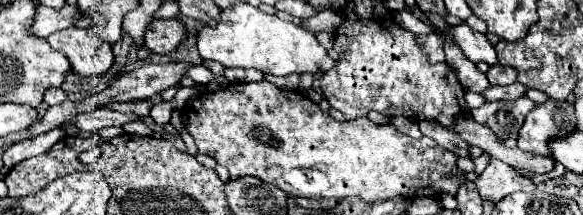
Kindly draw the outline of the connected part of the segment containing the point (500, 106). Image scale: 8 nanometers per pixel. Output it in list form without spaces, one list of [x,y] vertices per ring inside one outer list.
[[[529,98],[519,100],[499,100],[487,102],[481,108],[471,110],[471,116],[493,130],[497,138],[517,138],[517,132],[523,126],[525,116],[535,108],[536,103]]]

